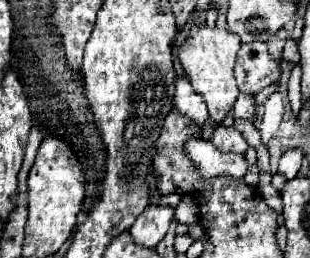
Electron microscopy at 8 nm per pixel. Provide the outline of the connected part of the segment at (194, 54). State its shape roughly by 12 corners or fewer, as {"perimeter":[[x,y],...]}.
{"perimeter":[[200,29],[178,49],[194,91],[222,125],[240,89],[240,39]]}

